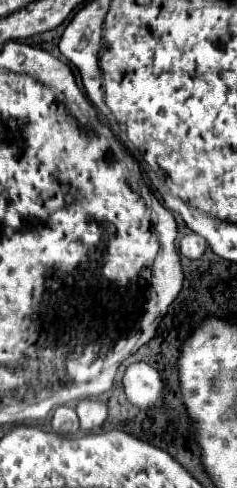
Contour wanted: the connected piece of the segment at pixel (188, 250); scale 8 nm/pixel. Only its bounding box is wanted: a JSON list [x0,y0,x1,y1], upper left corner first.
[179,233,207,259]

